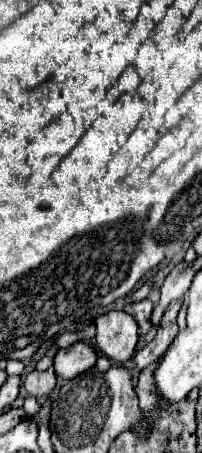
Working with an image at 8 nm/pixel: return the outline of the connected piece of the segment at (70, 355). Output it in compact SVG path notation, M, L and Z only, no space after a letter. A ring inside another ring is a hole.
M77 341L55 355L55 371L63 379L75 379L97 363L97 351L85 341Z

